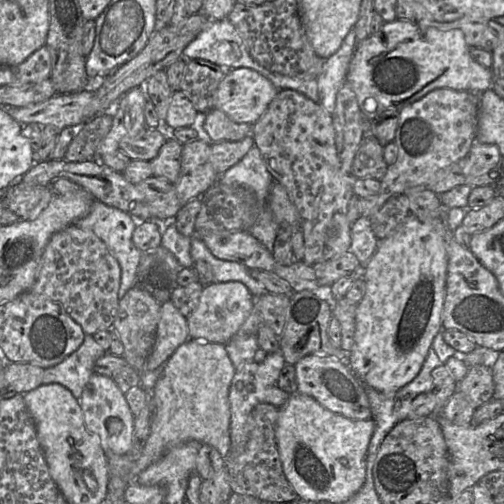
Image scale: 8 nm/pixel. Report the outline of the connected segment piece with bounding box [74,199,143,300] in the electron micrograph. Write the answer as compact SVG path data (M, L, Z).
M94 199L87 215L74 223L84 230L92 231L100 238L119 263L121 268L121 283L118 291L119 300L125 296L130 288L138 285L138 266L143 252L141 252L132 241L132 235L137 223L138 221L129 214Z

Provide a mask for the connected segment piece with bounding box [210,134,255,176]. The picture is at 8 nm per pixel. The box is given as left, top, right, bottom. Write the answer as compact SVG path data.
M251 134L237 142L221 141L211 143L210 162L218 176L238 163L254 146Z

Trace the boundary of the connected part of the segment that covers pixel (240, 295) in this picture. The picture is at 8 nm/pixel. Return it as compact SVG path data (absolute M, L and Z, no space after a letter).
M241 282L211 283L204 286L197 307L187 317L189 339L227 344L249 316L254 299L248 288Z

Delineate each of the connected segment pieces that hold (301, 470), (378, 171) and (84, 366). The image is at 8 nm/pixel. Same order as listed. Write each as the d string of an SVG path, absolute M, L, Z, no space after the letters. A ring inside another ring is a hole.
M299 392L290 394L288 402L281 408L276 441L286 478L301 500L343 503L354 496L366 478L366 455L375 428L374 420L352 420L334 413L313 397Z
M376 138L364 139L353 160L353 178L381 180L388 168L383 157L383 150L384 146Z
M85 335L81 346L67 356L60 364L46 368L42 384L58 383L66 387L80 400L82 392L94 372L95 362L107 353L93 335Z

